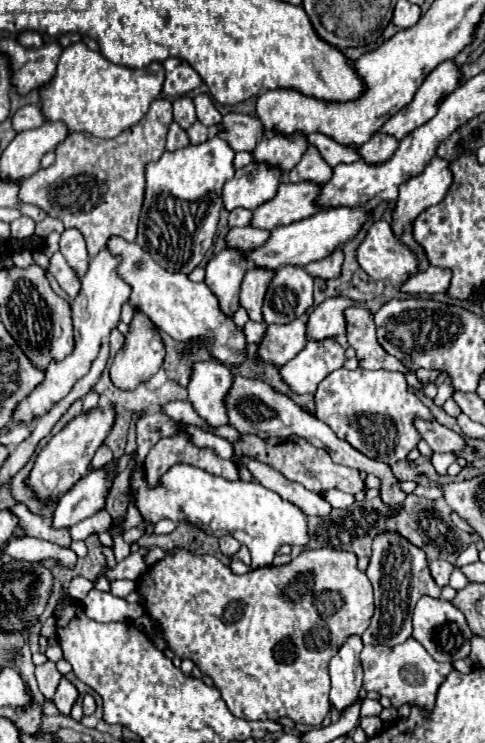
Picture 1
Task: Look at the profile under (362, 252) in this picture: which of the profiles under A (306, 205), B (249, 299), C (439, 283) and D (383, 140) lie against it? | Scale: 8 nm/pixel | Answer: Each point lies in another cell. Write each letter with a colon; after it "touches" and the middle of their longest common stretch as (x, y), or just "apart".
A: apart
B: apart
C: touches (408, 278)
D: apart

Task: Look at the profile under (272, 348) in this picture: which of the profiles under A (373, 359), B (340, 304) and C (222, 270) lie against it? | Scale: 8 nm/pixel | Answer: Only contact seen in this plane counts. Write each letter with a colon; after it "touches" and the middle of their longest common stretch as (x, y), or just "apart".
A: apart
B: touches (306, 328)
C: apart

